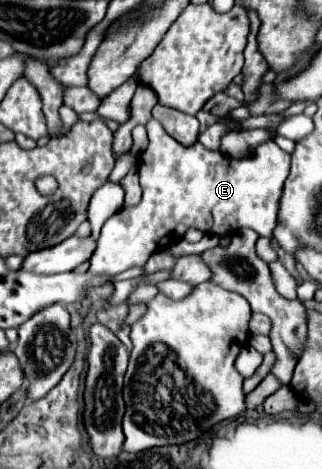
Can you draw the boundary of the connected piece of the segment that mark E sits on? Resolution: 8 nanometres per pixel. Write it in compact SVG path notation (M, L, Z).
M156 119L146 123L146 131L150 143L140 155L138 169L142 201L136 207L117 211L106 221L92 253L90 275L116 275L130 267L140 267L154 251L180 241L188 227L212 235L230 235L236 229L248 227L260 237L272 237L278 199L290 167L286 151L274 141L266 141L250 157L232 159L208 151L202 143L192 147L180 145Z

